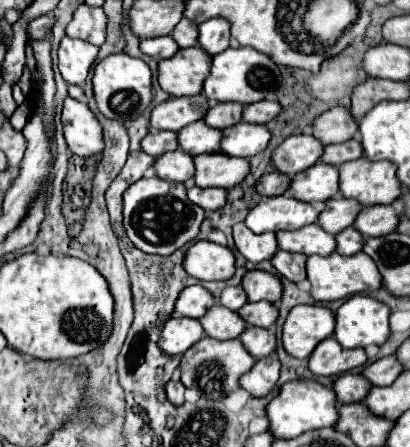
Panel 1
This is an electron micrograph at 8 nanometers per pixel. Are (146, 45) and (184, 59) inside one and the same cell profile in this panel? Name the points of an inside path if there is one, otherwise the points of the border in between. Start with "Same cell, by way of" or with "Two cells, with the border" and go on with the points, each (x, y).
Two cells, with the border (159, 62), (166, 60), (167, 58), (172, 58), (180, 49)

